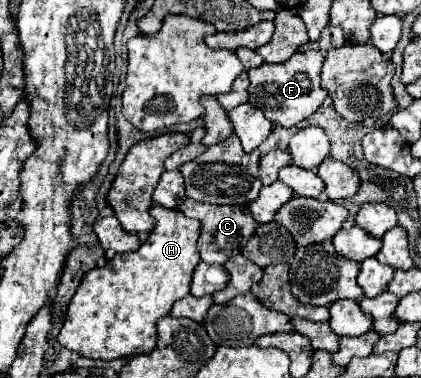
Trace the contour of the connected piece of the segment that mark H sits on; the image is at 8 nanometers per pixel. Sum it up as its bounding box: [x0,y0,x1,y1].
[58,205,200,359]

